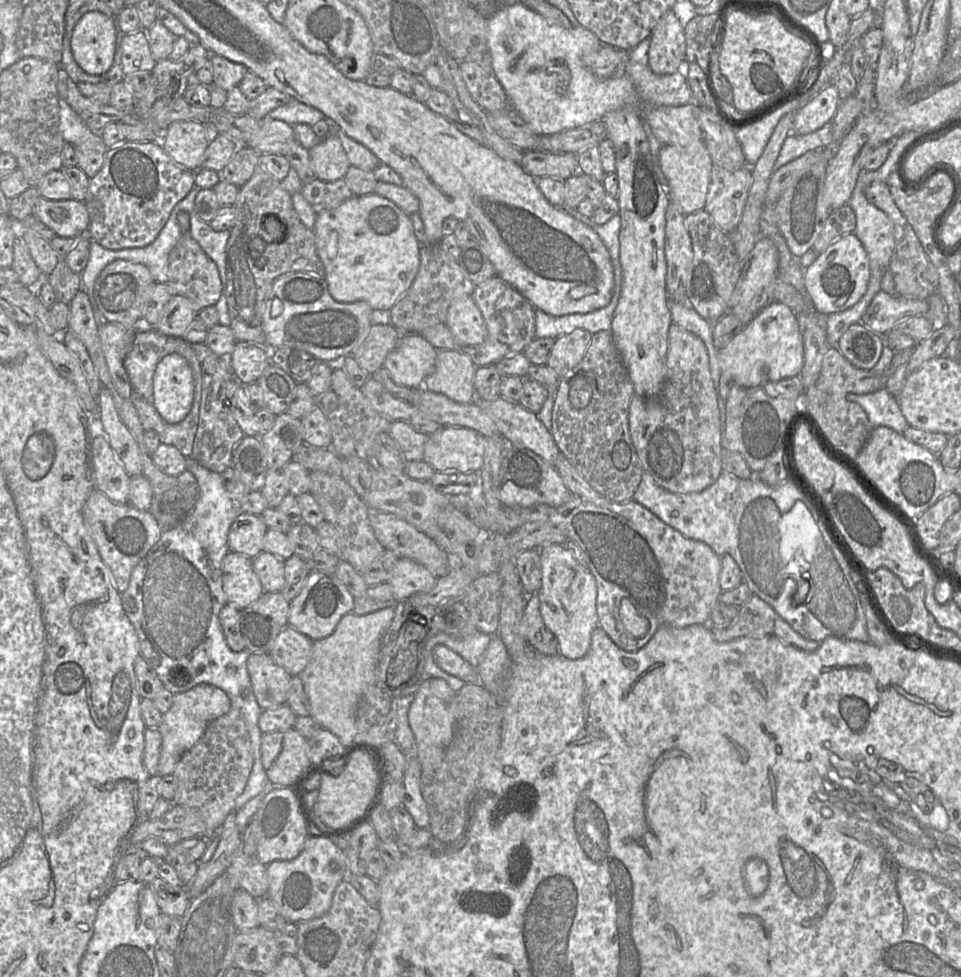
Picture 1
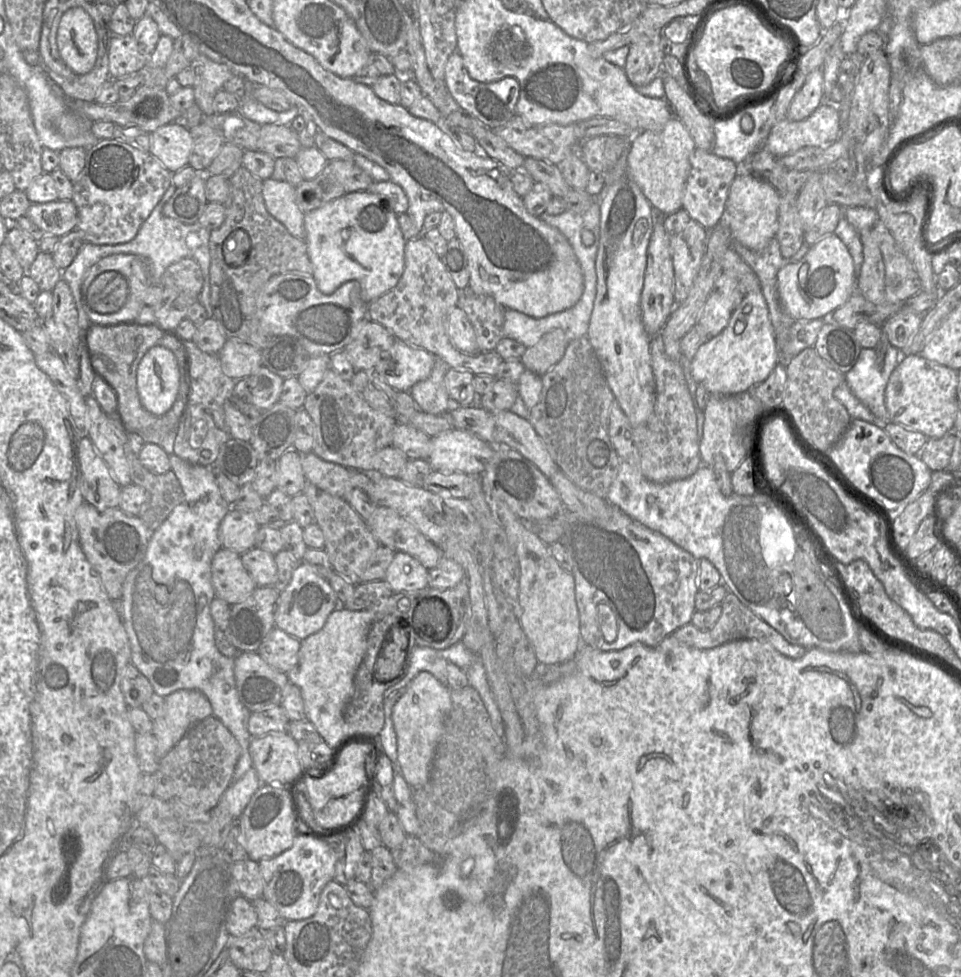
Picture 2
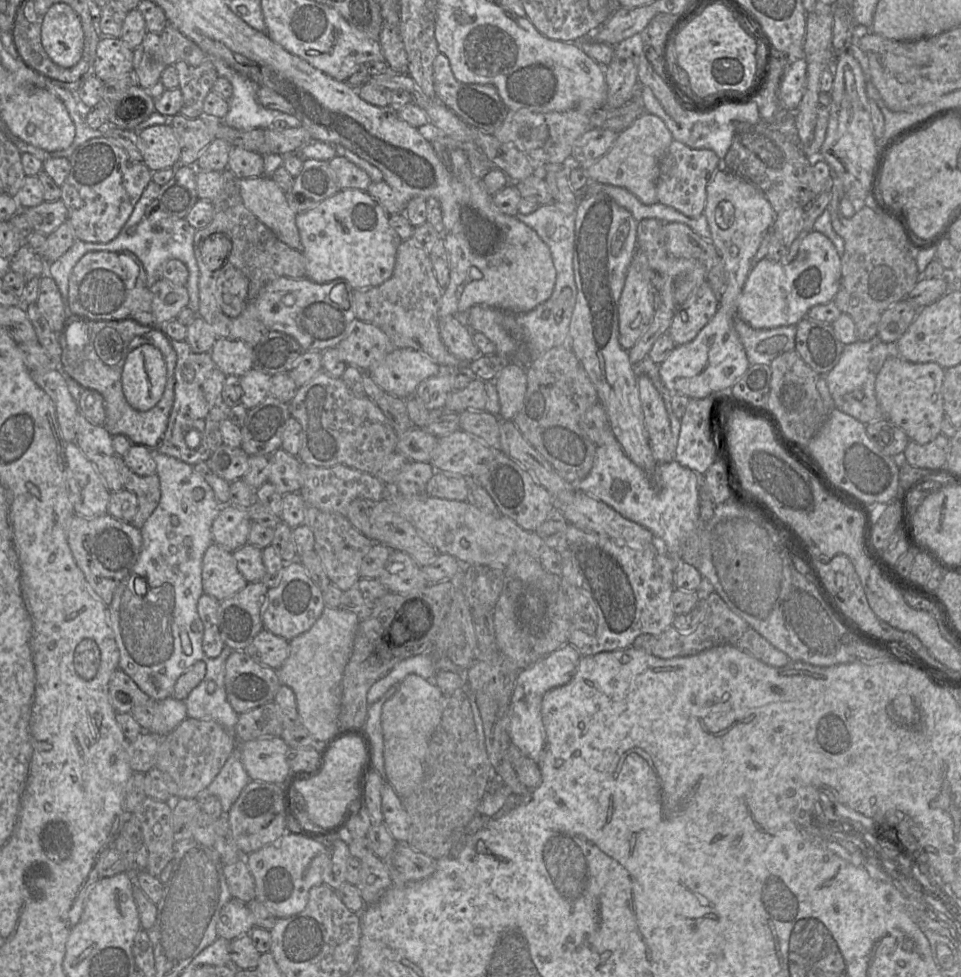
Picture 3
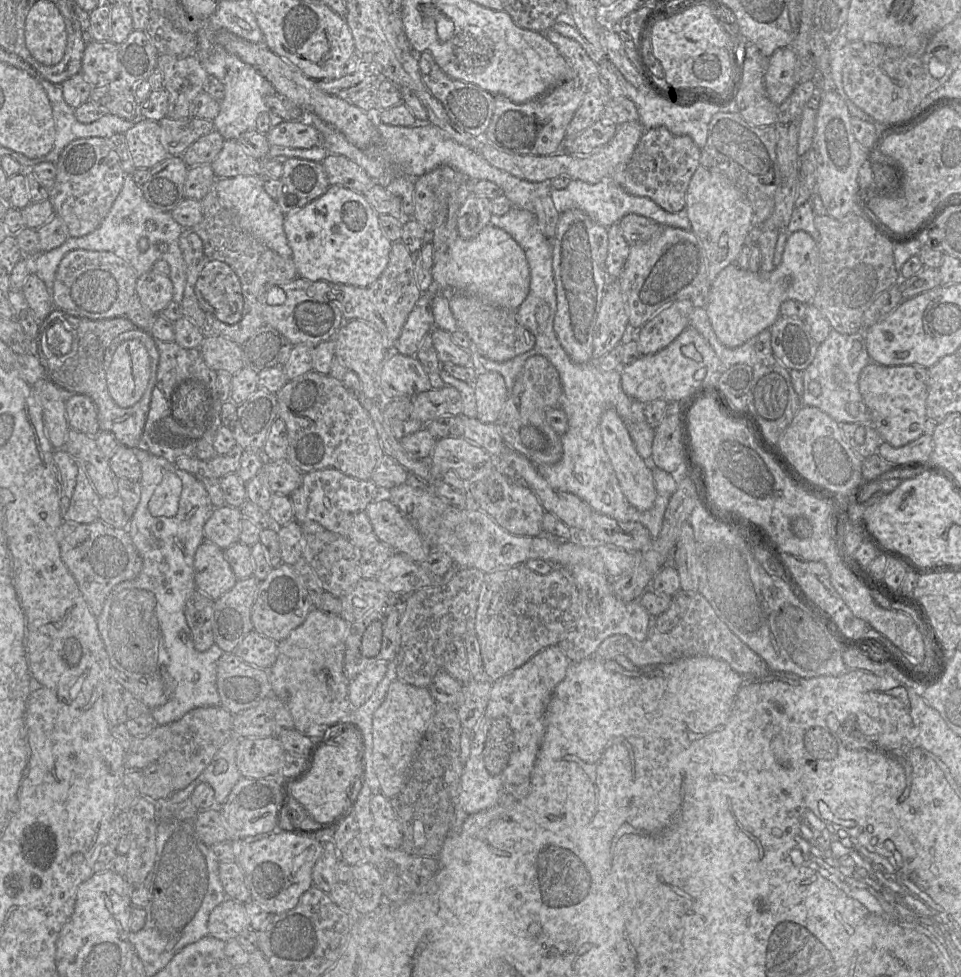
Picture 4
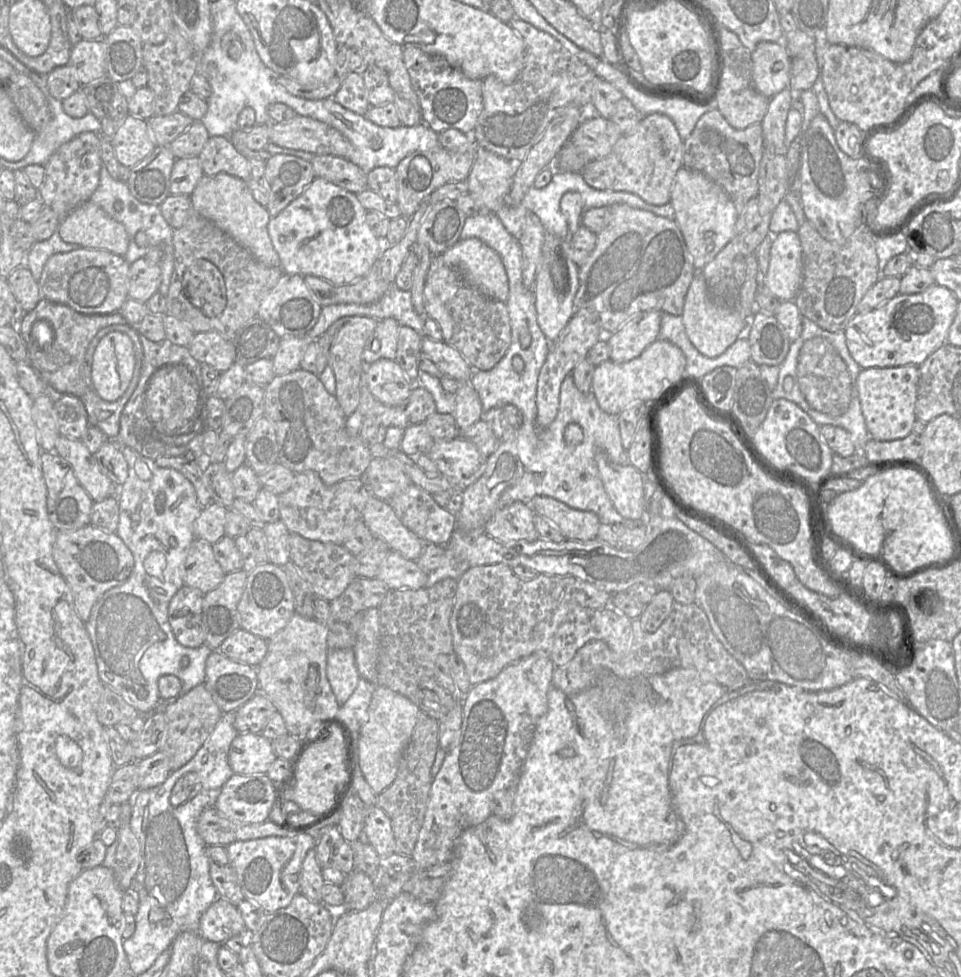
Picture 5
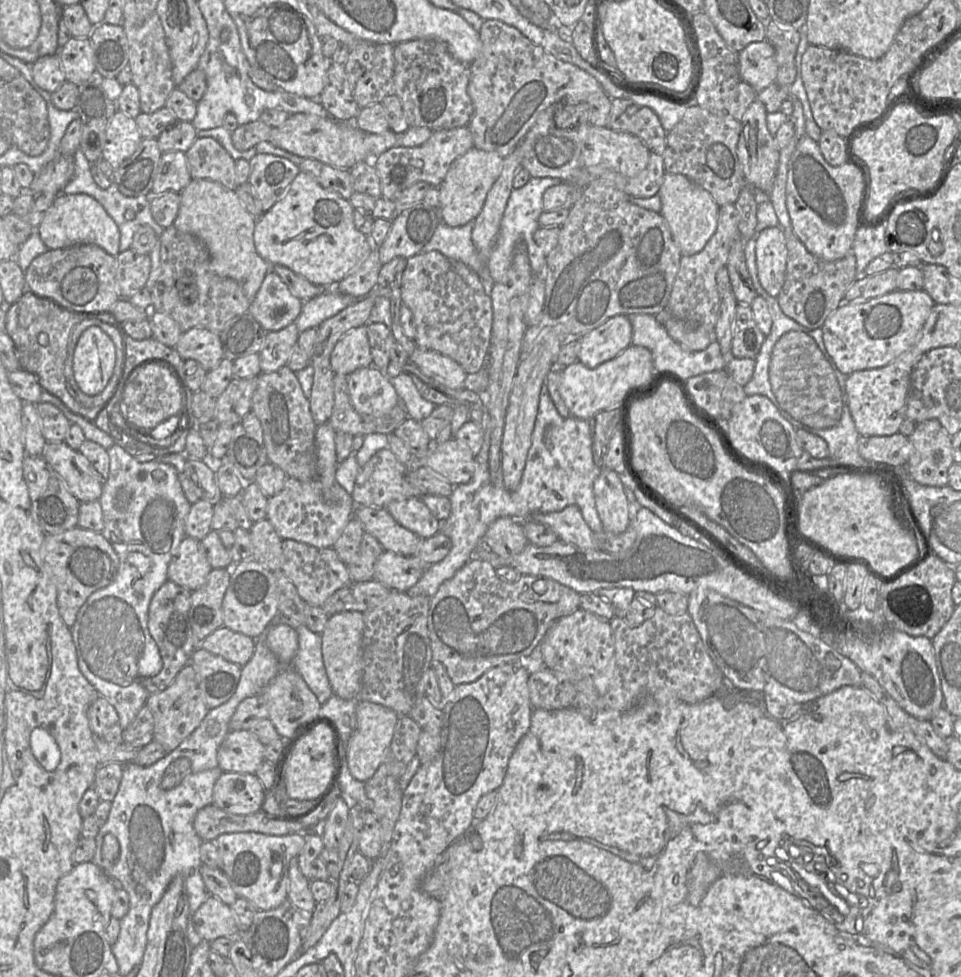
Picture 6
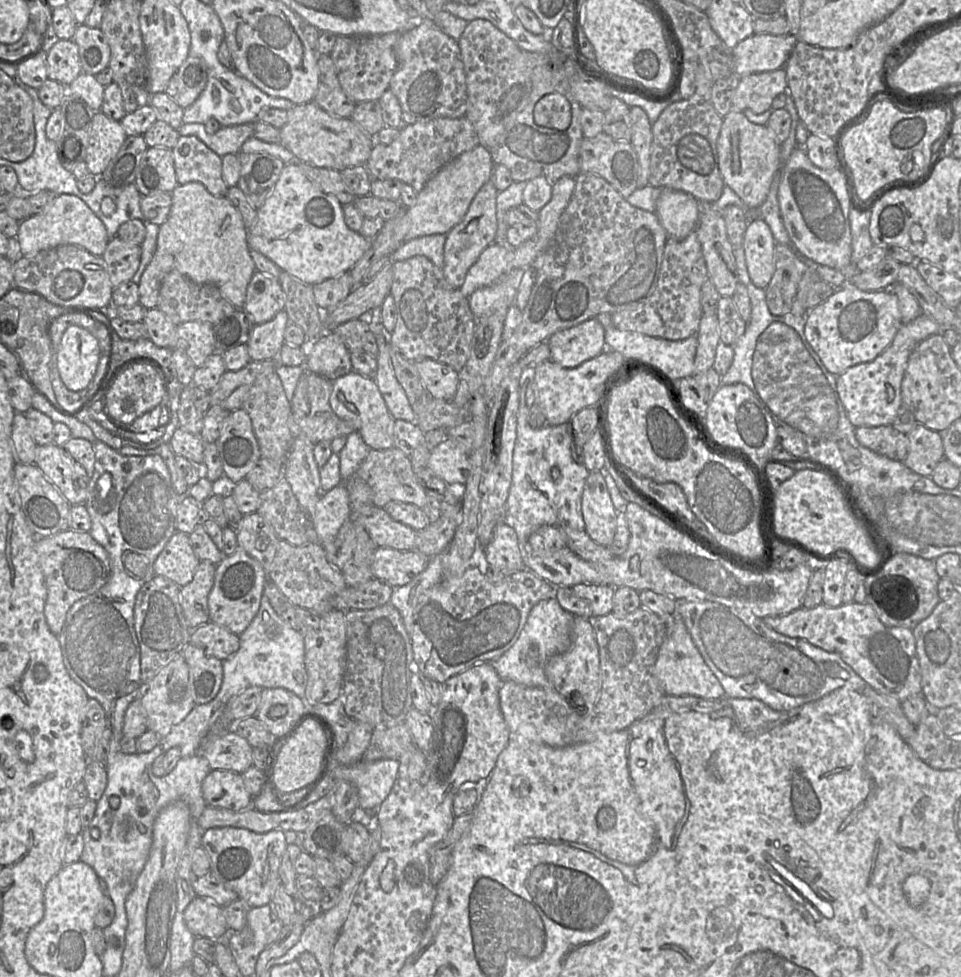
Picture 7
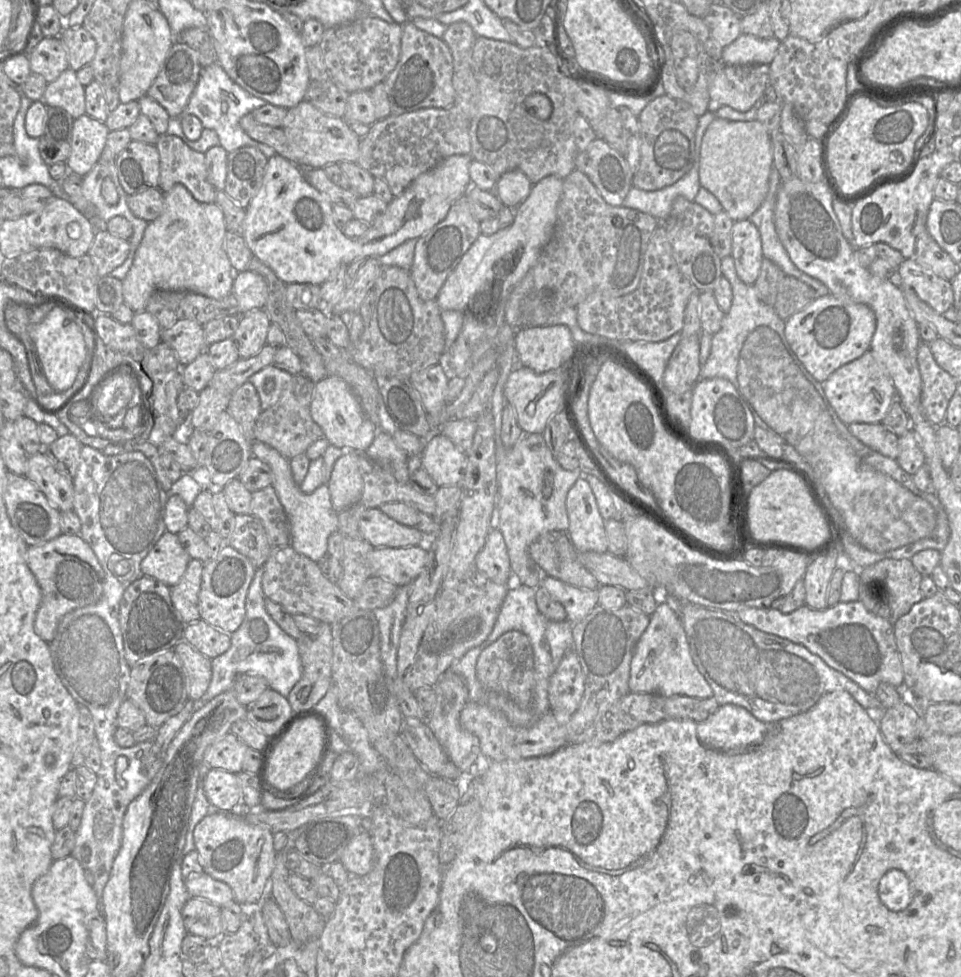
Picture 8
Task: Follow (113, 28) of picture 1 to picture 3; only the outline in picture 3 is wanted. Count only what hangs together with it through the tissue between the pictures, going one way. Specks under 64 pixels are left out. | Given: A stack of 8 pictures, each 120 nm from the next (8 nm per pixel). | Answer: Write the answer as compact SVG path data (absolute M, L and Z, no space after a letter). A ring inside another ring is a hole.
M65 3L53 4L44 16L41 42L51 60L71 68L82 58L84 31L78 14Z

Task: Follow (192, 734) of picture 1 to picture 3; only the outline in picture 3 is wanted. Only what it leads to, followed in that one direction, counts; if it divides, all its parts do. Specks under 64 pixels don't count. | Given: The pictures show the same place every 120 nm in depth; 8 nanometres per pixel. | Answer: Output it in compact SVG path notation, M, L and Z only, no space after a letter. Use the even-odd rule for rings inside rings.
M168 697L158 702L151 728L145 732L165 737L186 718L188 717L184 700Z

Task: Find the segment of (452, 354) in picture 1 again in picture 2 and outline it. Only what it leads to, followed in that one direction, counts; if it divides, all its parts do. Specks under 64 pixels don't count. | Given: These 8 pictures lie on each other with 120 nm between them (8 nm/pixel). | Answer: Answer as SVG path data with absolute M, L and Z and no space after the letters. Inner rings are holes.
M436 358L431 374L409 390L420 410L431 414L446 414L463 406L451 399L446 391L444 378L450 368L445 361Z

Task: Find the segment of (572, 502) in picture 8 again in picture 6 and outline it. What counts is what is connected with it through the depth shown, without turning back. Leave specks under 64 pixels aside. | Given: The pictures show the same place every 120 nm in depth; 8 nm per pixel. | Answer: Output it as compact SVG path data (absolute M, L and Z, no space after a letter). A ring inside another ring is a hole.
M602 468L593 484L595 507L603 531L619 534L630 524L629 503L619 474Z

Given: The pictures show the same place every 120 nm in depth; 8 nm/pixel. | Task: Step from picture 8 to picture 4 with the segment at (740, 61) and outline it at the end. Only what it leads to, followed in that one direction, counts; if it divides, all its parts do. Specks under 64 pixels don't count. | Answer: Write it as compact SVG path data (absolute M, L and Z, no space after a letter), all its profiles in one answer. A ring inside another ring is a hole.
M784 47L768 57L764 87L770 100L779 106L791 95L798 83L798 60L795 53Z

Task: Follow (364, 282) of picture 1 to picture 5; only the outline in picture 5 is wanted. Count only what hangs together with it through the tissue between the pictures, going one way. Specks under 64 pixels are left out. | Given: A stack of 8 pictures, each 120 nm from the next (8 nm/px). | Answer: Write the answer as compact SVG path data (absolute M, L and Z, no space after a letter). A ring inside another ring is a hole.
M316 177L299 197L293 200L278 215L271 217L268 223L268 234L275 251L279 256L281 269L285 273L292 275L299 275L302 277L306 275L315 276L324 279L334 285L350 284L358 280L359 278L366 276L370 272L375 262L378 260L379 256L383 251L383 248L385 247L385 243L383 242L383 240L377 238L370 229L369 225L367 224L365 219L366 213L367 213L366 209L361 205L361 203L357 199L356 194L351 193L345 189L342 189L339 186L331 182L328 182L322 178Z

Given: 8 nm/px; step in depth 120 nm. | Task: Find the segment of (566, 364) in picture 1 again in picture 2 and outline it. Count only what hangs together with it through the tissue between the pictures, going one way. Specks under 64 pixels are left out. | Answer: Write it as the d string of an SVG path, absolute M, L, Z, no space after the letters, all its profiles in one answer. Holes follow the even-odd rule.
M551 331L542 336L536 344L527 347L519 361L526 370L542 376L563 358L570 342L565 331Z

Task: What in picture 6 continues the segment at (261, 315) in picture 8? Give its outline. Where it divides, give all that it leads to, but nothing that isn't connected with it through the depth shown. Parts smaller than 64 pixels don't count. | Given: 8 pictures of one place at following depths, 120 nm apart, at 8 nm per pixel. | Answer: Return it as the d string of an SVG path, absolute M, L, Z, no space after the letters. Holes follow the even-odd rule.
M296 321L279 331L269 331L259 355L262 373L273 372L287 365L299 336Z

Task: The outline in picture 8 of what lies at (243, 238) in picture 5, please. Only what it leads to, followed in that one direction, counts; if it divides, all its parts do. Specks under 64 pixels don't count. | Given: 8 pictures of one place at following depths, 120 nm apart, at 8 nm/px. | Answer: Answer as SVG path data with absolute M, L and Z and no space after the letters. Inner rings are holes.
M181 184L164 193L163 210L158 218L148 223L133 263L122 280L124 304L134 313L144 311L150 296L161 290L194 292L214 299L221 299L232 294L236 272L224 250L226 232L223 212L216 203L198 202Z

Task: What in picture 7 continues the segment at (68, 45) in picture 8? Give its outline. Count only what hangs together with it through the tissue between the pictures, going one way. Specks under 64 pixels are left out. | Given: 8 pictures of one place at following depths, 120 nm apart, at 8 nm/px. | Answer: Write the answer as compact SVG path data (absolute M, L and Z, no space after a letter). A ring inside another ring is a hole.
M78 25L72 40L78 46L83 73L96 75L108 68L111 48L100 28Z

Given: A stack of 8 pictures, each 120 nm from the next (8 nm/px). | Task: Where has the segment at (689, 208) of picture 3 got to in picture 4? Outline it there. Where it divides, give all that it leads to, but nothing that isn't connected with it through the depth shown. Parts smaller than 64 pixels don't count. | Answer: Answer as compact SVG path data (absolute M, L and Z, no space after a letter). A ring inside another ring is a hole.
M662 127L646 129L630 159L611 179L630 194L650 198L669 212L681 212L691 178L700 167L700 156L701 148L690 137L673 135Z

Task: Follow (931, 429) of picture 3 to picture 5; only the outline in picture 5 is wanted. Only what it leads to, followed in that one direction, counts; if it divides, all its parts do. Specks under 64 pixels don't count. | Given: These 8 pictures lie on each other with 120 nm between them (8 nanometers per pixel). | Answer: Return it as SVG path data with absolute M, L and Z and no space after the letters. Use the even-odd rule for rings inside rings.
M915 364L896 367L872 367L862 369L854 384L866 427L871 439L892 441L905 438L911 433L916 421L915 404L919 380L919 369Z

